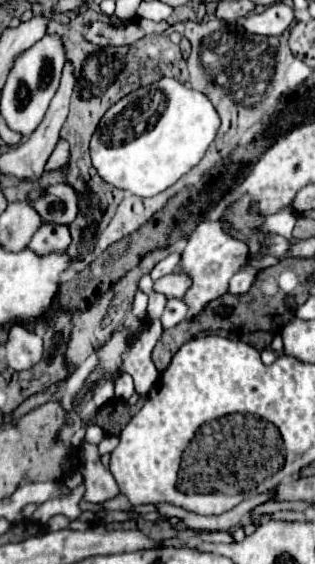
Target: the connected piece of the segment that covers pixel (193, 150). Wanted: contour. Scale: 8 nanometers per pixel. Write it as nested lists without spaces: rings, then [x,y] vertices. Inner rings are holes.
[[[162,78],[118,100],[100,120],[92,142],[92,164],[104,182],[148,198],[176,184],[194,168],[220,128],[220,116],[210,98],[176,78]]]

